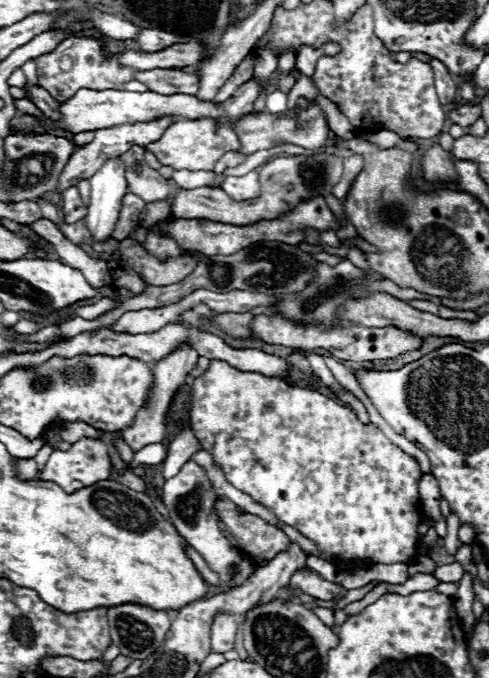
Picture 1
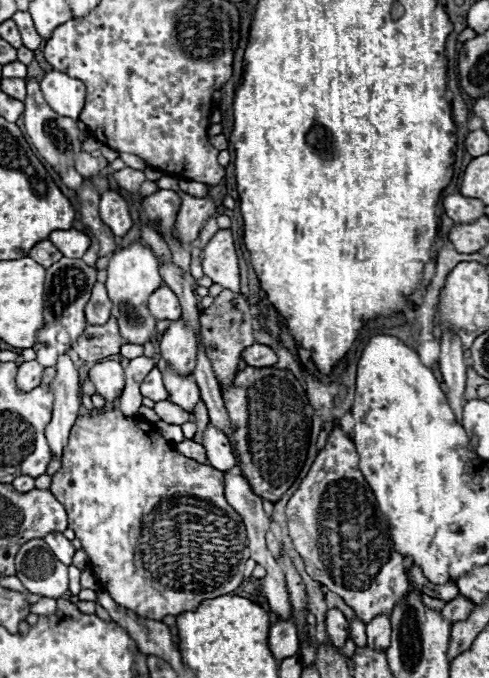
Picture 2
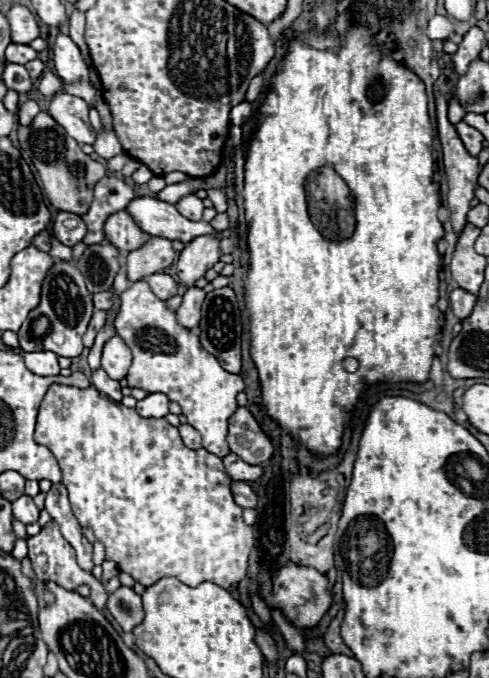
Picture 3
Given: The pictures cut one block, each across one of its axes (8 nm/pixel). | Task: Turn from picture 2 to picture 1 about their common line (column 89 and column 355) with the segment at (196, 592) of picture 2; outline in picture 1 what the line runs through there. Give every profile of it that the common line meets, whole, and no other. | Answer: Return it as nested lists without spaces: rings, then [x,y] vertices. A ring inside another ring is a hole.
[[[210,360],[208,370],[194,378],[192,386],[192,406],[190,406],[190,428],[194,430],[196,438],[200,440],[202,448],[208,450],[216,464],[222,466],[226,480],[236,486],[238,490],[242,490],[244,494],[250,494],[256,502],[264,504],[266,508],[274,510],[274,514],[284,522],[294,526],[302,536],[310,538],[326,556],[330,562],[338,562],[338,560],[358,560],[360,564],[368,566],[368,564],[392,564],[392,562],[408,562],[414,558],[416,552],[416,544],[418,544],[418,534],[416,528],[422,522],[422,508],[420,508],[420,498],[418,498],[418,482],[422,478],[422,470],[416,462],[416,458],[408,456],[406,452],[402,452],[398,446],[394,446],[384,432],[374,426],[374,424],[362,424],[356,418],[356,412],[340,402],[330,400],[328,396],[316,392],[316,390],[308,390],[308,388],[294,388],[290,384],[286,384],[280,378],[270,378],[270,376],[260,376],[256,372],[240,372],[236,368],[232,368],[230,364],[224,364],[222,360]]]

